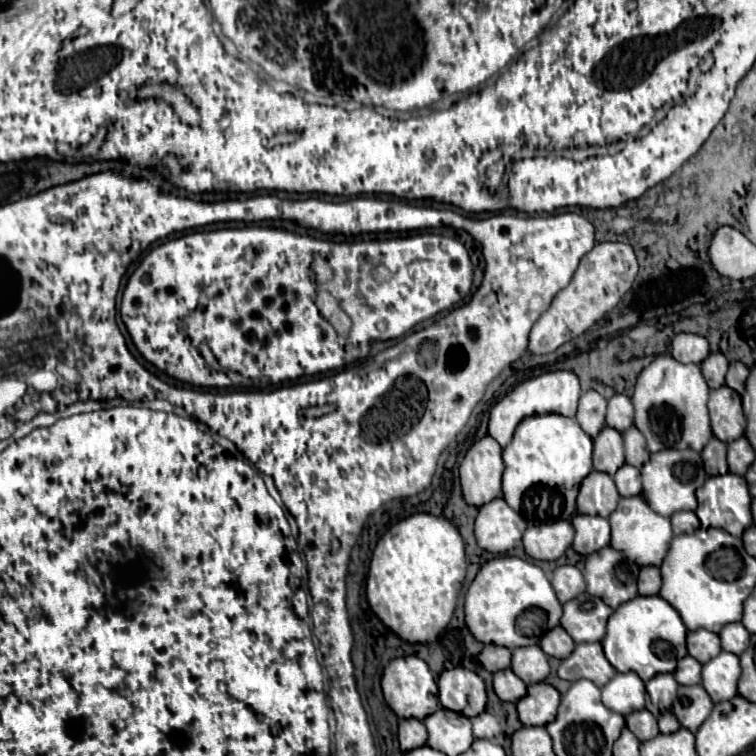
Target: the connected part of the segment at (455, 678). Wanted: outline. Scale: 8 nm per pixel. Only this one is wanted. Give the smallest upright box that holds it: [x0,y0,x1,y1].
[439,667,487,717]

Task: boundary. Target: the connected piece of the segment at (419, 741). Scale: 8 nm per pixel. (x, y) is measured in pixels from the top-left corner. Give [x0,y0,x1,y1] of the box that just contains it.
[397,719,427,751]

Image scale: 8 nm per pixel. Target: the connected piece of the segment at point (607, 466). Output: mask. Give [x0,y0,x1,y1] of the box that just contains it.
[593,427,625,475]

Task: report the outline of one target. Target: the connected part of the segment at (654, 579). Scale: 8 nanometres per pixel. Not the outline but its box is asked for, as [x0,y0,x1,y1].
[639,567,661,595]

